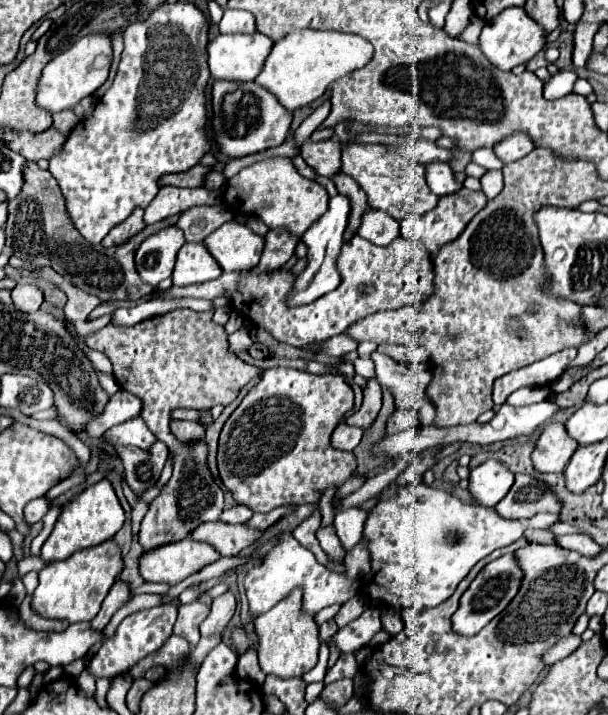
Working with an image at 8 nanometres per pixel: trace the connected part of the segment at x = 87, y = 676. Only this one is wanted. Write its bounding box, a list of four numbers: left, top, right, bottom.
[76,660,95,696]

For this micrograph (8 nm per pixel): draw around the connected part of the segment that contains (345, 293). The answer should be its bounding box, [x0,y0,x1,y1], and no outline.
[152,234,434,348]

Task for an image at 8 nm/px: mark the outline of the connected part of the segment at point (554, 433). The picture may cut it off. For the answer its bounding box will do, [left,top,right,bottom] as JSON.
[532,422,578,472]

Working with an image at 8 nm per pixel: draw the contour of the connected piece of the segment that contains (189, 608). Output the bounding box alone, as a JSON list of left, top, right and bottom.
[174,602,210,646]

